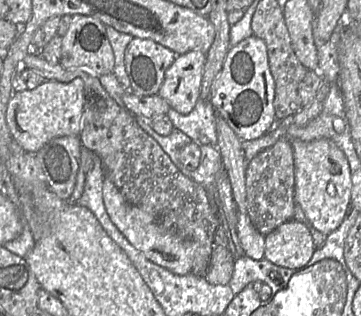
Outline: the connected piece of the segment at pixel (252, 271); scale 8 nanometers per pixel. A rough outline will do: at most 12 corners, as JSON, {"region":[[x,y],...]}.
{"region":[[247,256],[234,260],[229,286],[240,292],[255,281],[272,284],[278,270],[265,258]]}

